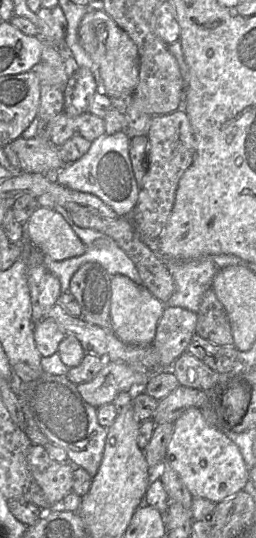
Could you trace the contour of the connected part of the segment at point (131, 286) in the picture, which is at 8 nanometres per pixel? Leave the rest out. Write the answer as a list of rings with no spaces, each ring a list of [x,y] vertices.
[[[113,275],[110,285],[110,316],[113,332],[122,342],[128,345],[152,345],[157,324],[163,314],[165,304],[155,298],[144,285],[136,284],[125,275]]]

